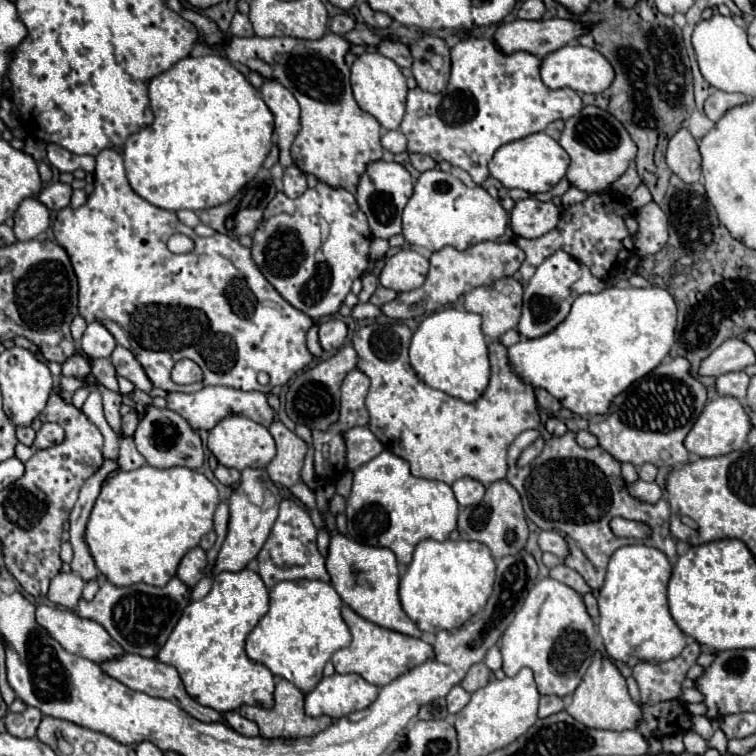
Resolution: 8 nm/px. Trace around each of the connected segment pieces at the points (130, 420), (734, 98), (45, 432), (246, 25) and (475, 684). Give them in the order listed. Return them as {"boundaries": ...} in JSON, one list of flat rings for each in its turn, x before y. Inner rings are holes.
{"boundaries":[[[137,410,127,412,127,414,123,416,123,434,133,436,133,432,135,432,135,428,137,428,137,424,139,424,139,412,137,412]],[[715,90,707,102,705,102,705,114,717,122,727,110,739,106,739,104,745,104,747,98,743,94,727,94,727,92,721,92,721,90]],[[47,422,47,424,43,424,41,430,37,432,35,442,33,442,33,448,49,448,49,446,53,446,53,444,63,442,63,438,65,438,63,428,61,428,59,424,49,424,49,422]],[[237,12,237,14,233,16,233,20,231,20,229,34,231,34,231,36,253,36,253,26,251,26,251,20,249,20,245,14]],[[479,662,479,664,475,664,475,666,469,668,469,672,467,672,467,676,463,678,461,686,463,686,467,692,475,692,475,690,483,688,489,680,491,680,491,670,489,670,483,662]]]}

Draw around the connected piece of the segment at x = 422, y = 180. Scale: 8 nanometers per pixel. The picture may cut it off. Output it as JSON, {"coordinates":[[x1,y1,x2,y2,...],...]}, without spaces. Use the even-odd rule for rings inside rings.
{"coordinates":[[439,168,419,176,415,192,403,210,403,236,409,244,437,252,445,246,467,250,485,240,497,240,507,228,507,212,501,202,481,188,467,188,459,178]]}

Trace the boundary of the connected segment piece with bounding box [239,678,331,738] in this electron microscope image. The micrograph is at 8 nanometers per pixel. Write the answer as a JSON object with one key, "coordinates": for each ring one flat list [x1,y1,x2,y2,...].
{"coordinates":[[279,680,275,686,275,702,273,708,261,708,261,706,241,706,239,714,257,722,261,736,265,738,303,738,303,736,315,736,319,732,323,732,329,724,331,718,329,716,319,716,319,718,311,718,305,714,305,694,295,688,291,682,287,680]]}

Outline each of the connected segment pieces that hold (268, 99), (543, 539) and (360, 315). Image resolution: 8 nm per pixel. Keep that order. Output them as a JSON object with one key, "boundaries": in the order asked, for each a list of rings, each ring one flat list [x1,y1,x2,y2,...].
{"boundaries":[[[265,80,261,86,261,96,275,116,275,136,279,148,279,163,287,168,292,164,291,144,301,128,299,124,299,104,295,96,275,80]],[[541,532,539,546,541,546,543,552,551,552,551,554,559,556,561,560,565,560,567,554,569,554,569,546,567,546,565,538,557,532]],[[370,302,358,303,351,310,352,317,358,320,376,318,381,313,381,309]]]}

